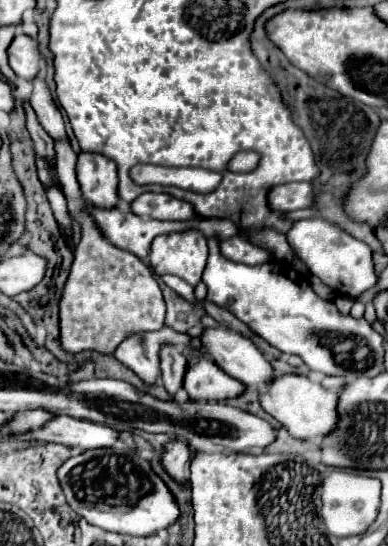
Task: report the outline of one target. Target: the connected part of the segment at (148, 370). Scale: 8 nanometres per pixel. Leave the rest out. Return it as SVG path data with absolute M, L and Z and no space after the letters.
M163 328L159 332L145 332L145 334L137 334L127 338L125 342L119 344L119 348L115 350L115 358L119 362L123 362L125 366L129 366L147 386L155 386L161 378L161 370L159 370L159 350L165 344L173 344L185 346L187 336L173 332L171 328Z

